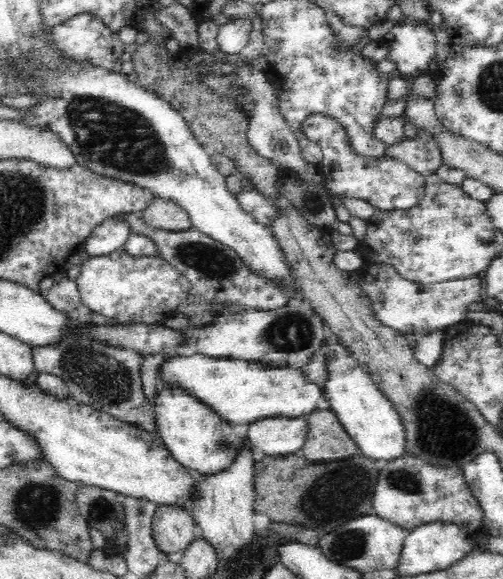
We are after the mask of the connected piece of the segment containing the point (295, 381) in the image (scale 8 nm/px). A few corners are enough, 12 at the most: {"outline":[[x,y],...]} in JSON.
{"outline":[[197,353],[165,361],[232,425],[326,406],[304,367]]}

